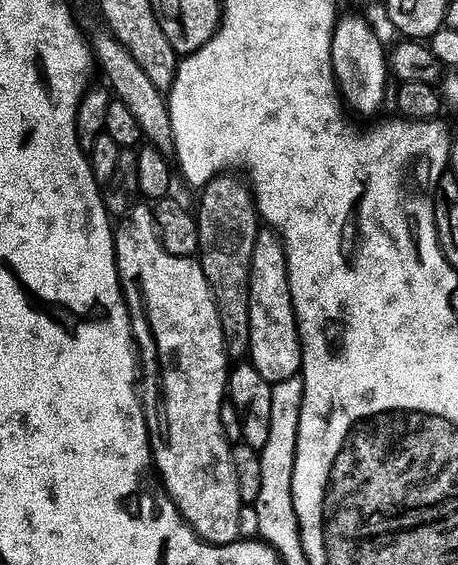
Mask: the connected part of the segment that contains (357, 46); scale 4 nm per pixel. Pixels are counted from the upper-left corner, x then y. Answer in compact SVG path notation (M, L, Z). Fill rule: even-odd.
M348 16L339 21L336 31L332 34L332 70L336 73L336 83L341 97L349 109L357 108L360 112L376 112L384 100L384 91L390 81L390 56L384 53L384 44L376 37L376 32L360 16Z

